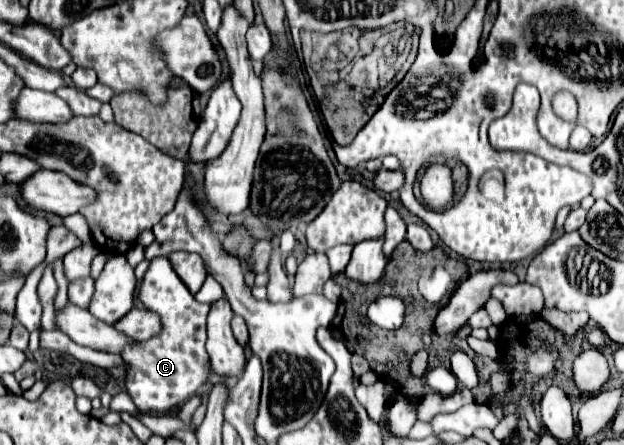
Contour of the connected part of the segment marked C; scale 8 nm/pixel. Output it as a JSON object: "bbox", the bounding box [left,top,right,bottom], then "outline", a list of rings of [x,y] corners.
{"bbox":[121,255,209,413],"outline":[[[165,255],[151,261],[149,271],[145,273],[139,287],[139,299],[149,311],[161,315],[163,331],[155,335],[155,339],[125,347],[125,351],[121,353],[127,363],[127,393],[131,395],[139,411],[167,413],[183,405],[205,383],[209,363],[205,351],[205,321],[209,305],[201,305],[195,301],[191,291],[173,271],[169,257]]]}

